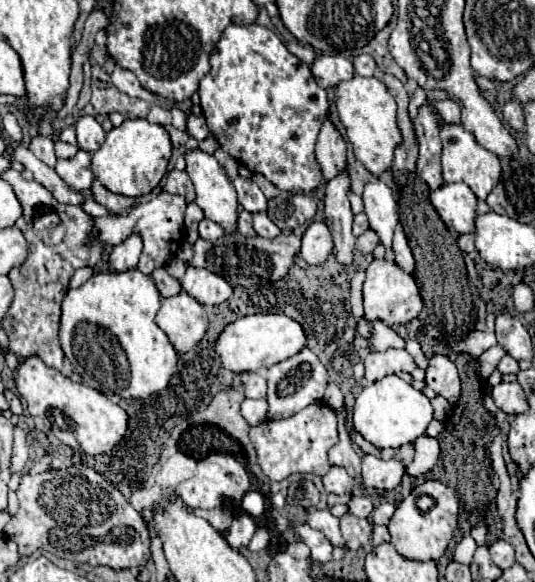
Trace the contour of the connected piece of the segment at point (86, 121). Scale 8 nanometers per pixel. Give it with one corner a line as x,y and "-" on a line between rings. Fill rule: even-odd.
82,115
76,121
76,131
78,131
80,149
84,149
88,153
94,153
106,139
106,131
92,115

